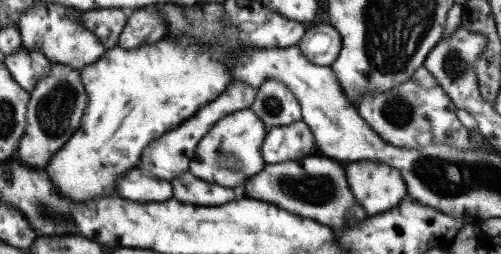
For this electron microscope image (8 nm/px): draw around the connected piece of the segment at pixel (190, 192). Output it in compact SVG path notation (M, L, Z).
M189 172L179 174L179 178L173 178L171 186L173 186L173 198L181 202L189 202L189 204L219 206L219 204L235 200L233 190L227 190L223 186L213 186L211 182L203 182Z

